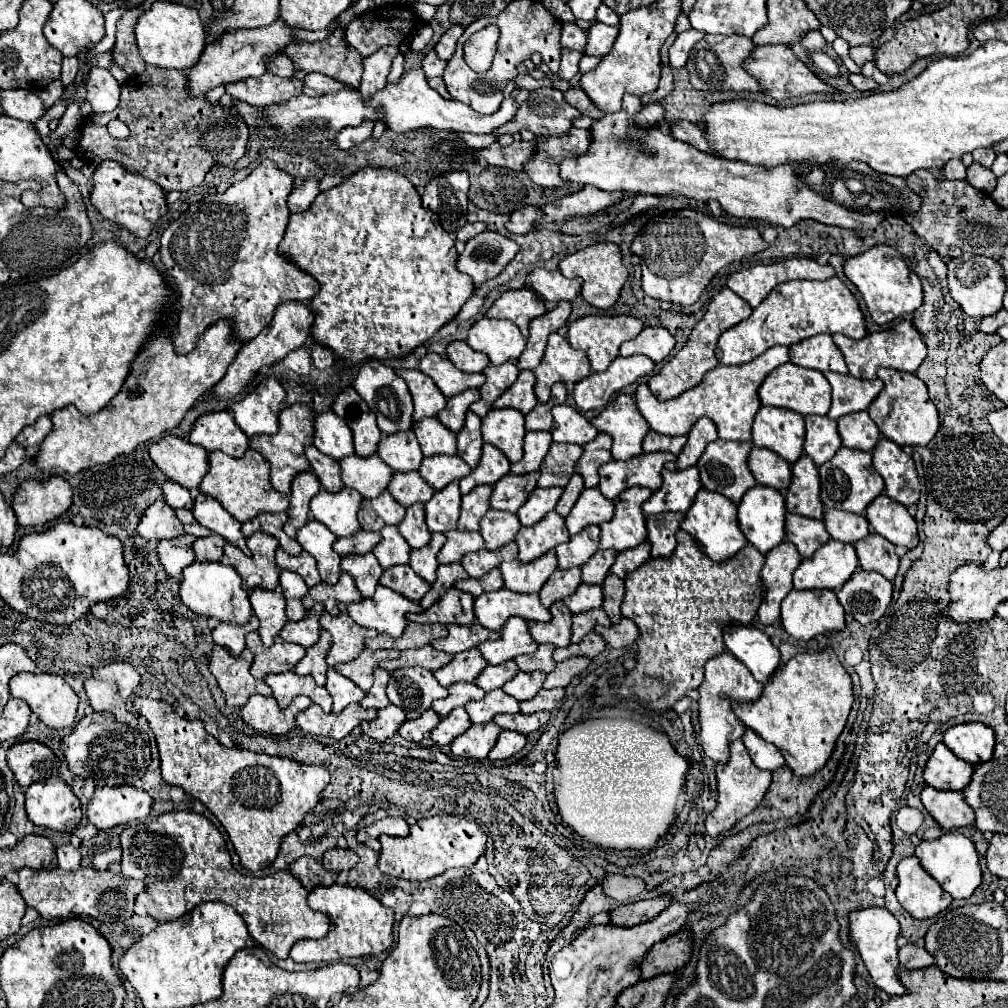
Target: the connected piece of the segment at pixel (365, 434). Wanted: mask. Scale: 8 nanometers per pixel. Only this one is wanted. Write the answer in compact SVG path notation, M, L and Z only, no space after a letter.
M353 388L343 390L333 404L333 412L345 420L345 424L349 424L355 442L355 454L363 458L373 456L381 440L381 430L377 428L375 416L369 412L369 406L361 400L361 396Z

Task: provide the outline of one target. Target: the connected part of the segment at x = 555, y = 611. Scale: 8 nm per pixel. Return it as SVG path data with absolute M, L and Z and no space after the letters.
M559 602L551 608L553 620L551 622L531 622L529 632L535 642L543 644L549 642L553 646L569 646L571 644L571 612L569 608Z

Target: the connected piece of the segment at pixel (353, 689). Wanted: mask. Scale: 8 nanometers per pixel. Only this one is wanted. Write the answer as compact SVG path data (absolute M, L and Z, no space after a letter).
M329 668L329 672L327 672L327 684L325 684L325 688L329 690L329 694L333 698L333 712L335 714L339 714L349 704L361 702L365 698L365 692L361 688L357 688L351 680L345 680L333 668Z

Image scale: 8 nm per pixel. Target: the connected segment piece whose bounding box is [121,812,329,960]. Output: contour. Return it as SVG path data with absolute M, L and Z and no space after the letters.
M167 812L149 824L127 826L121 834L121 848L121 874L145 882L145 892L137 900L159 922L177 920L203 902L225 902L239 912L249 934L281 960L289 958L295 942L323 938L329 932L329 918L307 906L309 892L289 872L265 878L247 878L235 872L223 836L201 814Z

